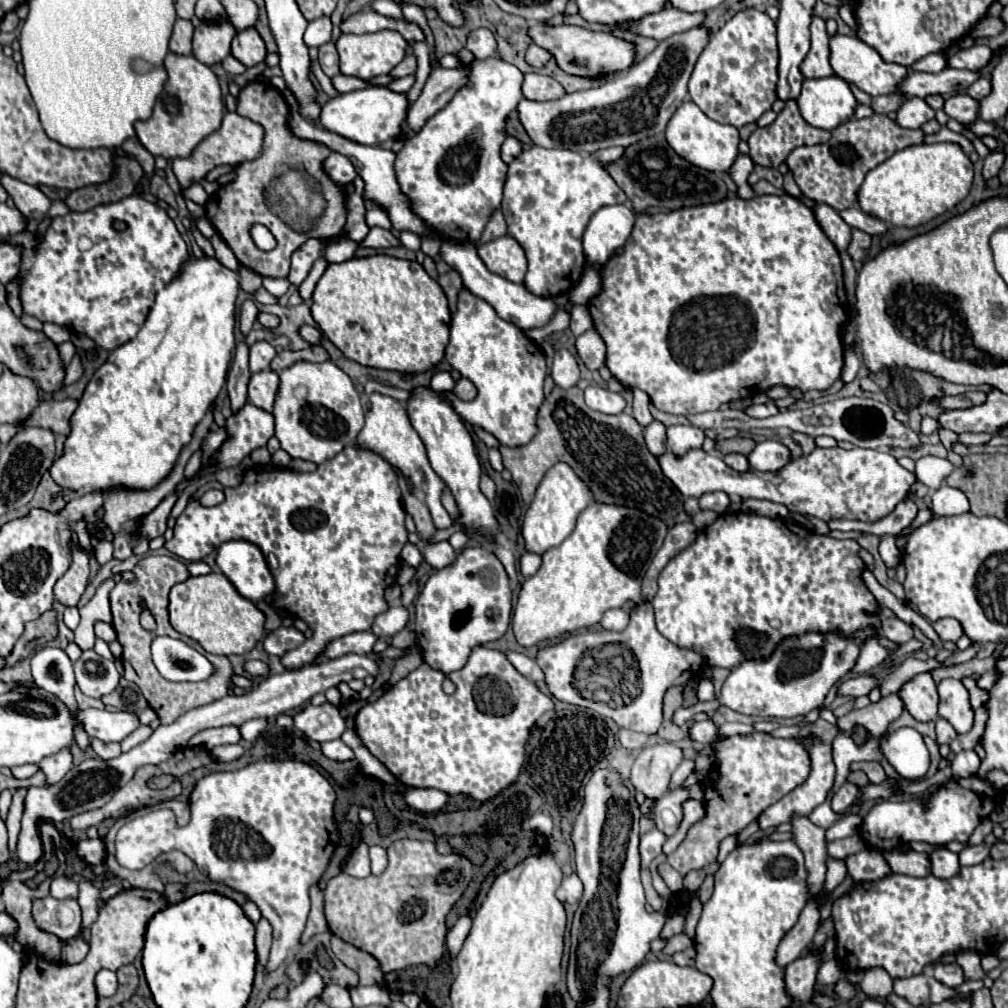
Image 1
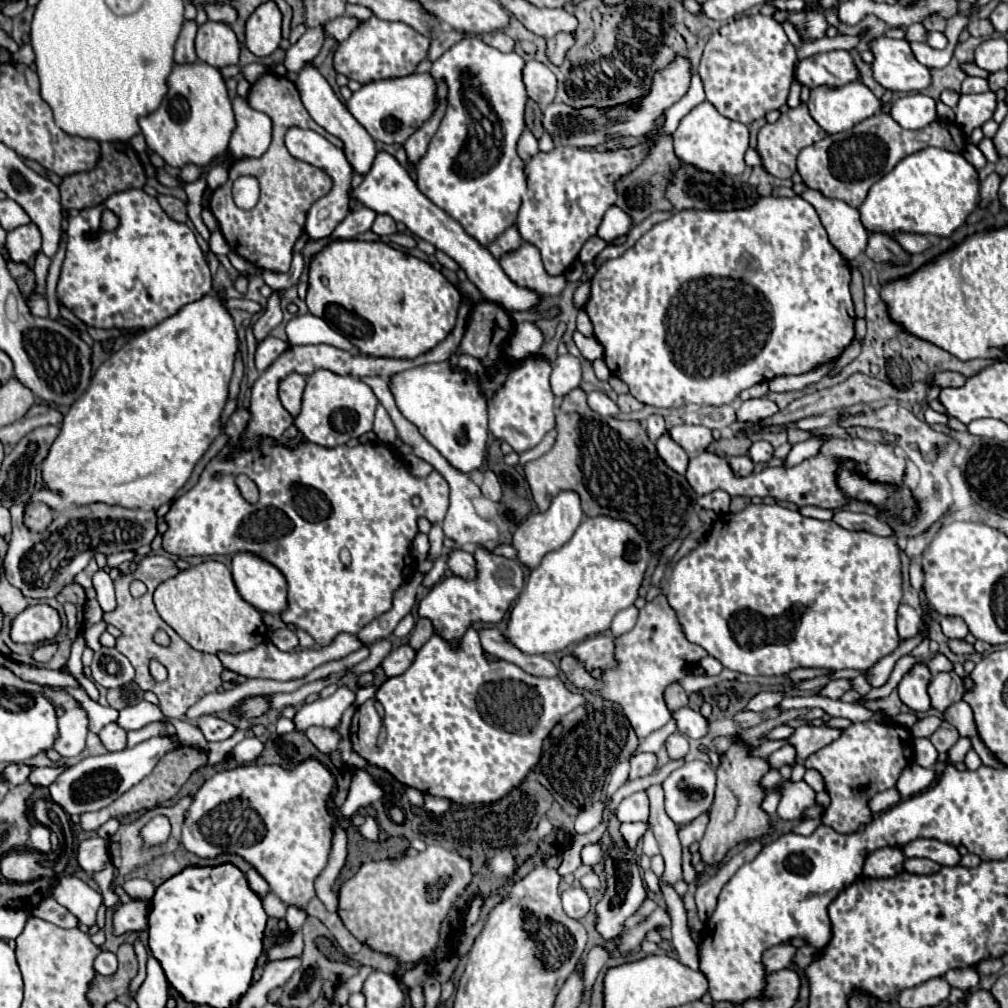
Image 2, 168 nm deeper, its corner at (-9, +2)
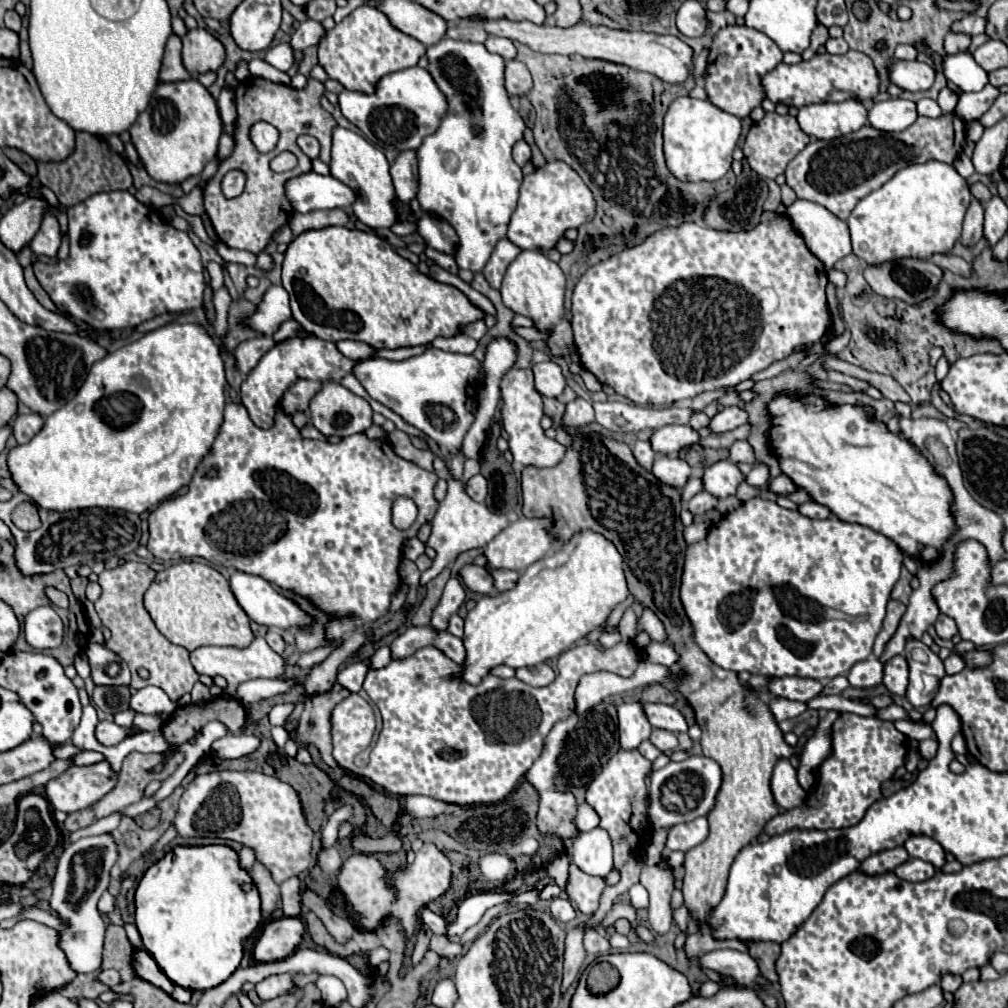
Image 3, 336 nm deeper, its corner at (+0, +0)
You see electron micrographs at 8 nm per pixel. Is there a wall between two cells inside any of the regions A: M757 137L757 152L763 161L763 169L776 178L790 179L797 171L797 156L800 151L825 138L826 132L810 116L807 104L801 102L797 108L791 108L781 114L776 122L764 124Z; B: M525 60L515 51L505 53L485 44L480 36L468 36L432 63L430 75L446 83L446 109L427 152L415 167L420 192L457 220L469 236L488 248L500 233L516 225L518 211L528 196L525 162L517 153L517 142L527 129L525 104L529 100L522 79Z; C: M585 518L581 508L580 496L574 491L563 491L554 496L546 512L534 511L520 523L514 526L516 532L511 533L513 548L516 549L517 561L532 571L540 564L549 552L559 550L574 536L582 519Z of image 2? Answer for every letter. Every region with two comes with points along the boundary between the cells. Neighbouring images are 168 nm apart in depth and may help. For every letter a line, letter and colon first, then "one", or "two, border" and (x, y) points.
A: one
B: one
C: one

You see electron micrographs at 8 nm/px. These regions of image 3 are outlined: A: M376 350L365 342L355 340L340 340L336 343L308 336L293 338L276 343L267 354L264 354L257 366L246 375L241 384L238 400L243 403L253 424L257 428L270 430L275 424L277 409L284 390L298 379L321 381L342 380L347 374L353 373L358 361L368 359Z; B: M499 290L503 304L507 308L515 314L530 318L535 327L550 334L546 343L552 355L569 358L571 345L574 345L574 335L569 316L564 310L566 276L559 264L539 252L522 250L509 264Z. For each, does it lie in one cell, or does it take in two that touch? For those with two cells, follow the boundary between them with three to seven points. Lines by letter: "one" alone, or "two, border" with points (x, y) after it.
A: two, border (336, 343), (335, 346), (342, 353), (358, 360)
B: one

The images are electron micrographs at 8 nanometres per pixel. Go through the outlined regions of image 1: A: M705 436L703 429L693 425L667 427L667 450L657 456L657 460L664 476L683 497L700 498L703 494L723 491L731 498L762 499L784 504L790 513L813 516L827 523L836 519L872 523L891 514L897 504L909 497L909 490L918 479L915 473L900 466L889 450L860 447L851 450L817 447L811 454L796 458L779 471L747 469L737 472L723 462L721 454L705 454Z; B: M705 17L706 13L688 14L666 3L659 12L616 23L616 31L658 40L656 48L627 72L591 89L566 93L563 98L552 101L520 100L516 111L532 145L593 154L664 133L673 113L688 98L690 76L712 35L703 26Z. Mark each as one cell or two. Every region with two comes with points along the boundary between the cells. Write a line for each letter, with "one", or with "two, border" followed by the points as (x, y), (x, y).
A: two, border (703, 448), (690, 449), (679, 456), (667, 450)
B: two, border (702, 23), (684, 31), (673, 33), (658, 42)

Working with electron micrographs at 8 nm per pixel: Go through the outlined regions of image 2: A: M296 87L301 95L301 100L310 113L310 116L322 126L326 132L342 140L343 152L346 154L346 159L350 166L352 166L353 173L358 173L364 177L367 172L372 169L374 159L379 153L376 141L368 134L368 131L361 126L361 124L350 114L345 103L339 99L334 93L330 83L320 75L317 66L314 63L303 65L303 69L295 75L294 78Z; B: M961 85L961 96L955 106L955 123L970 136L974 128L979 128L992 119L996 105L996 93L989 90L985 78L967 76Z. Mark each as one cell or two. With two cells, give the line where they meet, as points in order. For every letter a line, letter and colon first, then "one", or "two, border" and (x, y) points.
A: one
B: two, border (988, 90), (980, 93), (961, 94)

